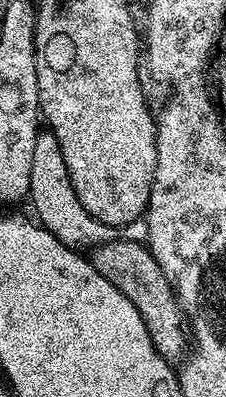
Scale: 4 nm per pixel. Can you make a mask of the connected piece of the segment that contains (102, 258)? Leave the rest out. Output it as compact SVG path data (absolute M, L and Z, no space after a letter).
M111 237L108 242L99 243L93 248L88 258L100 277L112 281L112 285L116 285L116 289L120 289L120 293L124 293L124 297L128 297L132 305L136 305L136 313L140 313L155 349L165 359L181 360L188 351L188 324L182 313L182 306L170 288L168 277L164 277L164 269L160 269L156 257L152 257L149 246L142 241L137 243L134 239Z

